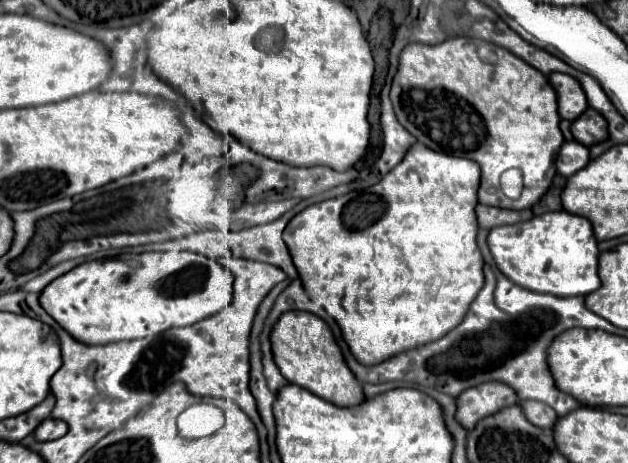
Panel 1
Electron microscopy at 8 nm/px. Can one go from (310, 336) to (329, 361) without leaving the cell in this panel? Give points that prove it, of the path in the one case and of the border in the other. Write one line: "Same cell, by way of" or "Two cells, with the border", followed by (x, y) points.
Same cell, by way of (329, 352)

